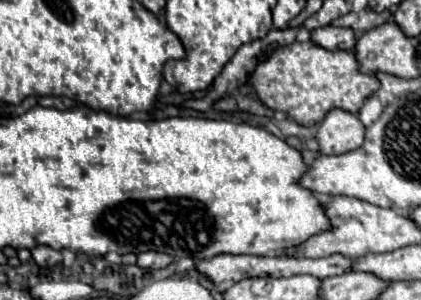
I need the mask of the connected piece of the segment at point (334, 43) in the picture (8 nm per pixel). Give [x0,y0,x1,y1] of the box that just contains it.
[311,27,357,51]

